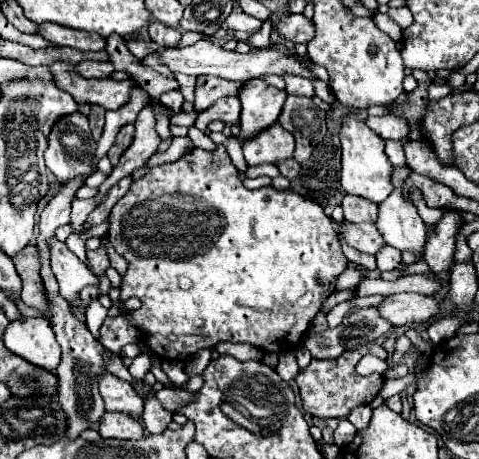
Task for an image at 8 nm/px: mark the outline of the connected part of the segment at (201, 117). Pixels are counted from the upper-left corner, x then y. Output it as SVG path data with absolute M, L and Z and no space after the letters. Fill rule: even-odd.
M238 97L218 99L212 107L208 107L208 109L202 111L202 113L198 113L198 117L196 117L196 127L198 127L200 131L206 131L208 123L214 121L214 119L224 121L224 123L228 123L228 125L238 123L238 121L240 121L240 101L238 101Z

